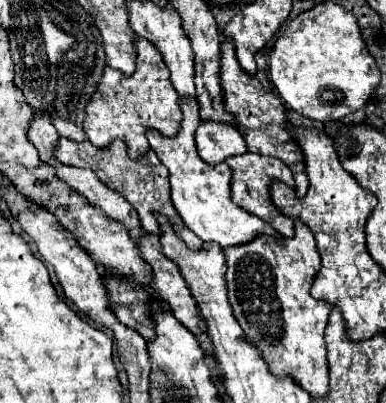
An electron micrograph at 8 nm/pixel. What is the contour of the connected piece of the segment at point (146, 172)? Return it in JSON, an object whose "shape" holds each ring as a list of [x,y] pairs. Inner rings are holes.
{"shape":[[[59,138],[59,144],[55,148],[55,156],[57,156],[59,162],[63,162],[67,166],[79,166],[79,168],[93,170],[103,184],[117,190],[135,208],[139,224],[147,234],[153,234],[157,238],[161,236],[161,228],[159,228],[159,222],[157,222],[155,214],[163,214],[171,222],[175,234],[187,244],[187,248],[191,248],[191,250],[201,250],[203,248],[201,238],[197,238],[195,234],[191,234],[183,226],[183,220],[179,218],[175,206],[171,204],[171,198],[169,198],[169,172],[159,162],[159,158],[153,154],[153,150],[149,150],[145,156],[141,156],[141,160],[131,160],[131,158],[127,158],[127,150],[125,150],[123,142],[113,142],[109,148],[95,148],[95,146],[91,146],[89,140],[79,144],[79,142],[73,142],[69,138]]]}

